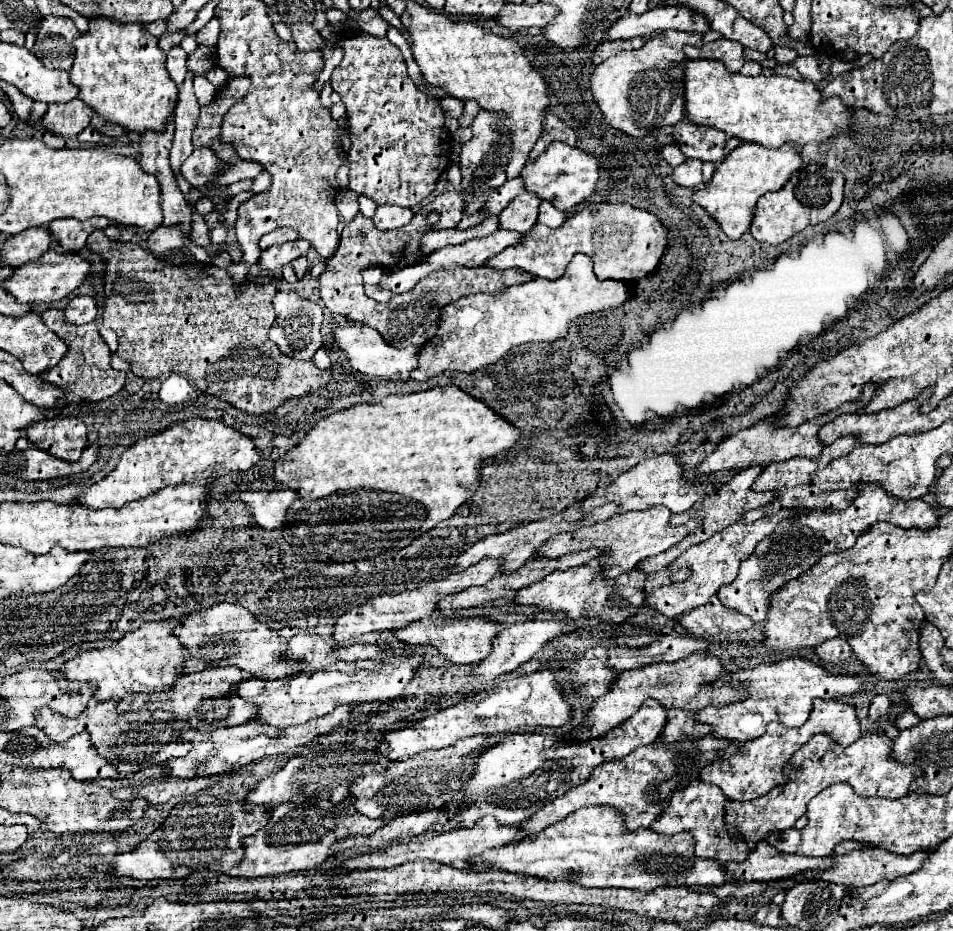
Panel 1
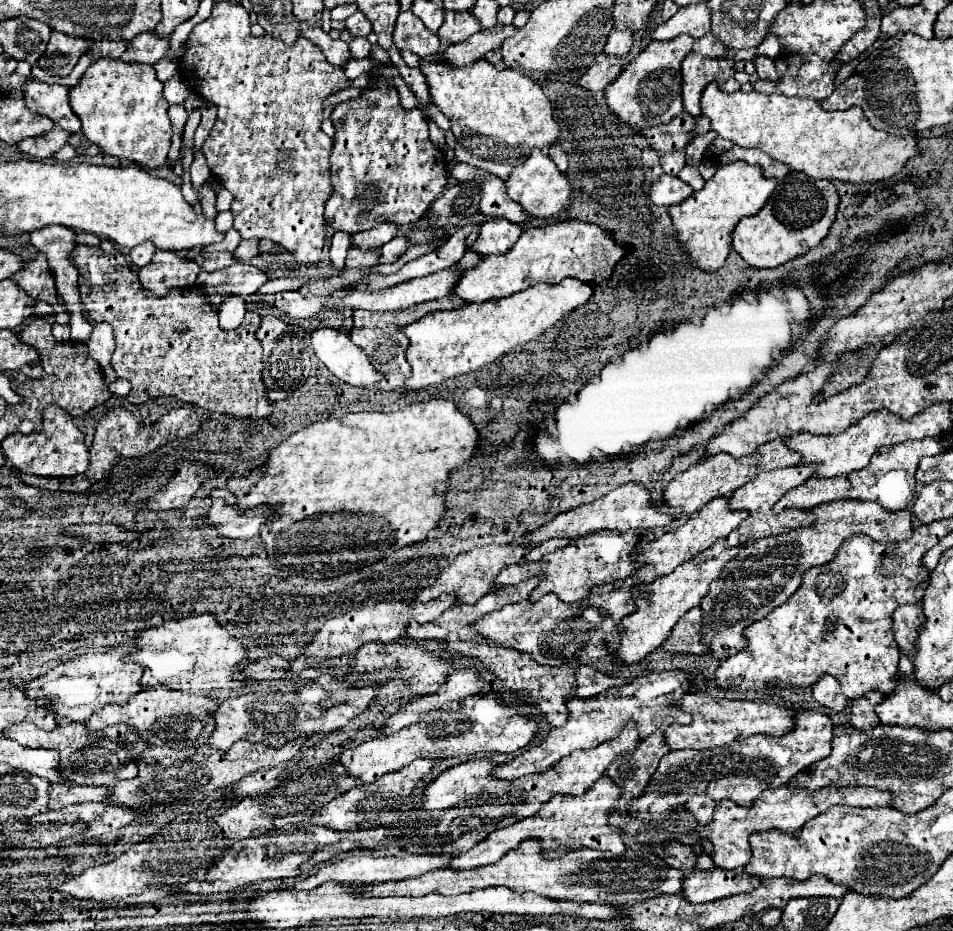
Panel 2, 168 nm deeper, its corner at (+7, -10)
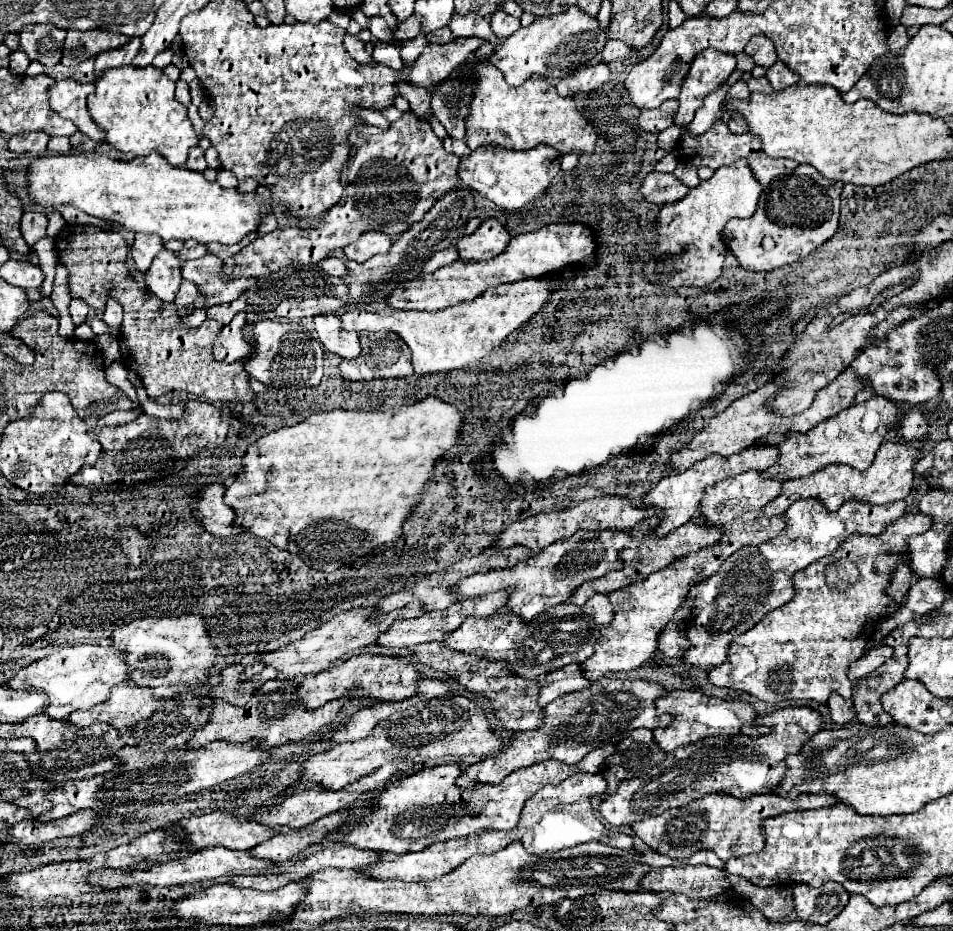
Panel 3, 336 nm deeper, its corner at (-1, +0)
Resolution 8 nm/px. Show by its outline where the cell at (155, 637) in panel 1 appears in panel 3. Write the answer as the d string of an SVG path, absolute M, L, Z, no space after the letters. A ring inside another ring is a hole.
M75 645L31 663L15 677L11 677L7 685L13 689L35 689L47 693L47 715L53 719L67 719L77 709L93 709L95 705L103 703L109 697L109 689L123 681L129 681L127 661L123 653L115 653L115 649L103 645Z

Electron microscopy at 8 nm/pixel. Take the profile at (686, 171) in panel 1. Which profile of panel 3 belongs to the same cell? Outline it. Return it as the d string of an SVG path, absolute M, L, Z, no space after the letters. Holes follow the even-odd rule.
M649 173L641 185L641 195L657 205L665 205L665 203L675 203L679 201L683 195L687 195L691 191L691 187L687 187L685 183L681 183L673 173Z

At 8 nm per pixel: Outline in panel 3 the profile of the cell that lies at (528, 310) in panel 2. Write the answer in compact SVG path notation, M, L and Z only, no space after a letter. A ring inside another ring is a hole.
M533 277L533 279L523 279L523 281L487 289L483 295L479 295L471 303L463 301L459 305L453 305L441 311L397 311L393 315L377 315L377 313L369 313L361 309L349 309L341 315L341 321L343 321L343 329L347 331L357 331L357 333L393 331L397 333L413 351L413 369L417 375L427 375L435 371L451 371L451 369L459 371L463 369L463 365L487 361L487 353L491 353L491 349L503 347L507 343L507 337L511 337L511 333L515 333L519 325L523 325L535 313L535 309L541 309L551 299L551 295L555 293L555 285L559 285L559 281L551 281L549 277Z

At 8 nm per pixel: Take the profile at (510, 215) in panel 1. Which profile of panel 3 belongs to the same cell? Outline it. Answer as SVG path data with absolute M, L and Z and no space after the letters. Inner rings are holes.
M485 219L473 235L457 241L459 257L465 261L493 259L505 251L511 241L511 233L497 219Z

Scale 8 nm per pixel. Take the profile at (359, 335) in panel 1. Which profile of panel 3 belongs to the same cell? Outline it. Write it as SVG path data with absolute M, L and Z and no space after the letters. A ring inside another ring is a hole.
M317 315L313 319L321 345L343 359L357 359L361 355L359 333L345 331L337 315Z

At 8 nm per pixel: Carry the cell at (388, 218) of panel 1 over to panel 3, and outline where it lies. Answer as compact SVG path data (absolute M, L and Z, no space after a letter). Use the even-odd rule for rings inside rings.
M363 233L359 241L347 245L343 251L347 259L363 263L379 253L387 253L389 249L391 249L391 237L387 237L387 233Z

